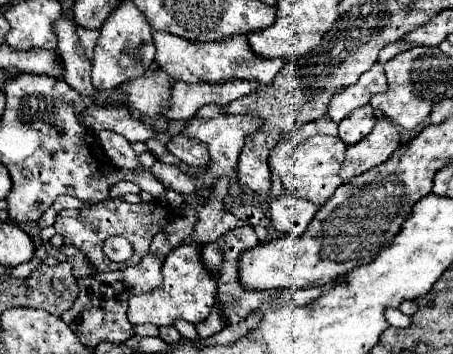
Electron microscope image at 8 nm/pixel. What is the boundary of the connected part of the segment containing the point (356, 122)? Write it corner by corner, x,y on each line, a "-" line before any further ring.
362,106
358,110
354,110
352,114
348,114
342,122
340,122
340,132
338,136
342,138
344,144
356,144
360,142
366,134
372,132
376,122
376,116
372,114
372,106

